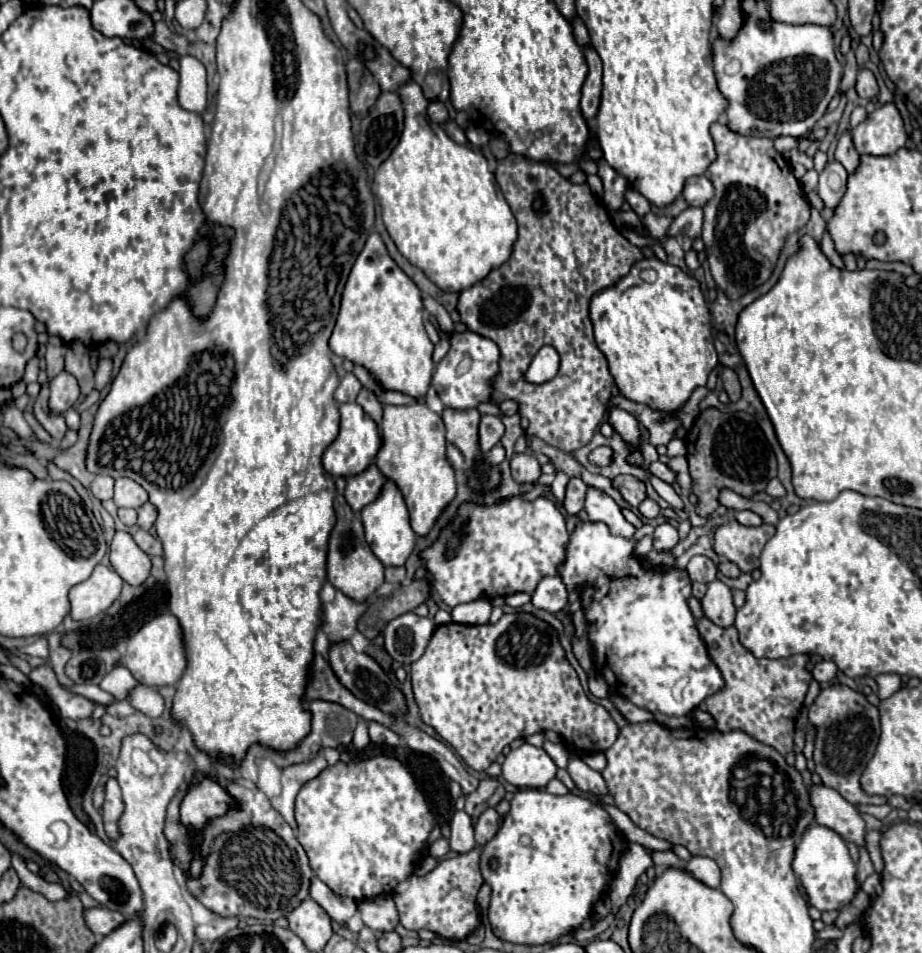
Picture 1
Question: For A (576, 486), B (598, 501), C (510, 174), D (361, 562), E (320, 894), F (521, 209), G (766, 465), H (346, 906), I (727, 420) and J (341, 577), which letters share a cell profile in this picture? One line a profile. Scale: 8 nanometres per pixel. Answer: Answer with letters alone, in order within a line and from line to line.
A
B
C F
D J
E H
G I

